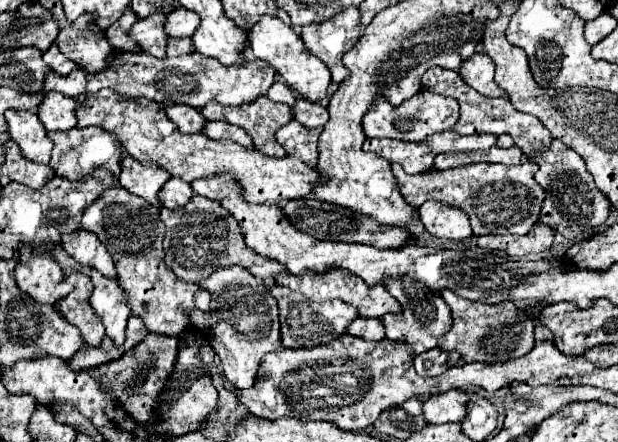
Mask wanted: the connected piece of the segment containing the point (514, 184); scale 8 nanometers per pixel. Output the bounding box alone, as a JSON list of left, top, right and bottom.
[392,161,546,235]

